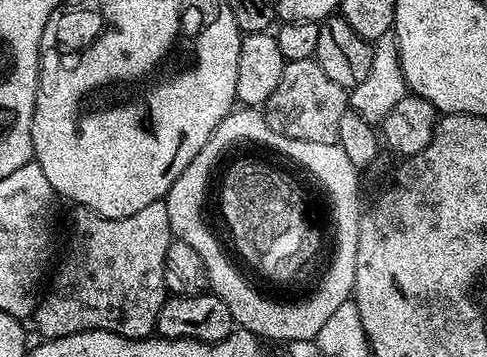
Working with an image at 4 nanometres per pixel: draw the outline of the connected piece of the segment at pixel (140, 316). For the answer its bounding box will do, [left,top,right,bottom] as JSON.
[34,201,174,339]

